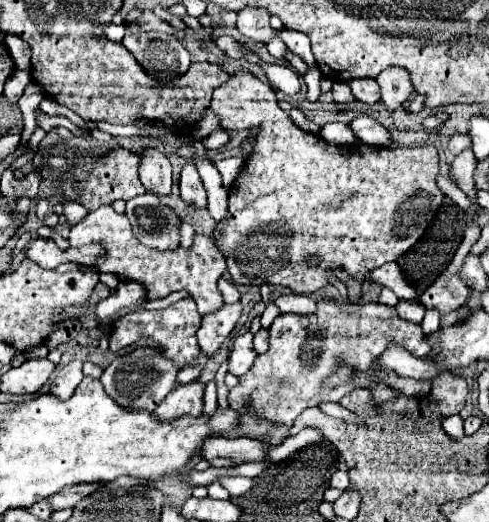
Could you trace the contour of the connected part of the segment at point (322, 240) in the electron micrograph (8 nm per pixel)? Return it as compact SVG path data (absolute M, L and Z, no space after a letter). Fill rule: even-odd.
M238 71L230 81L214 89L210 111L220 117L222 127L234 131L258 127L254 155L244 163L230 187L228 215L214 229L214 241L226 257L232 281L238 285L268 283L310 295L328 285L328 271L344 269L352 277L368 273L374 265L396 261L410 251L422 239L422 233L444 201L444 193L436 185L440 165L434 145L414 149L386 149L364 143L330 145L322 137L298 129L288 113L278 107L274 89L248 71ZM310 257L320 259L318 265L310 265Z

